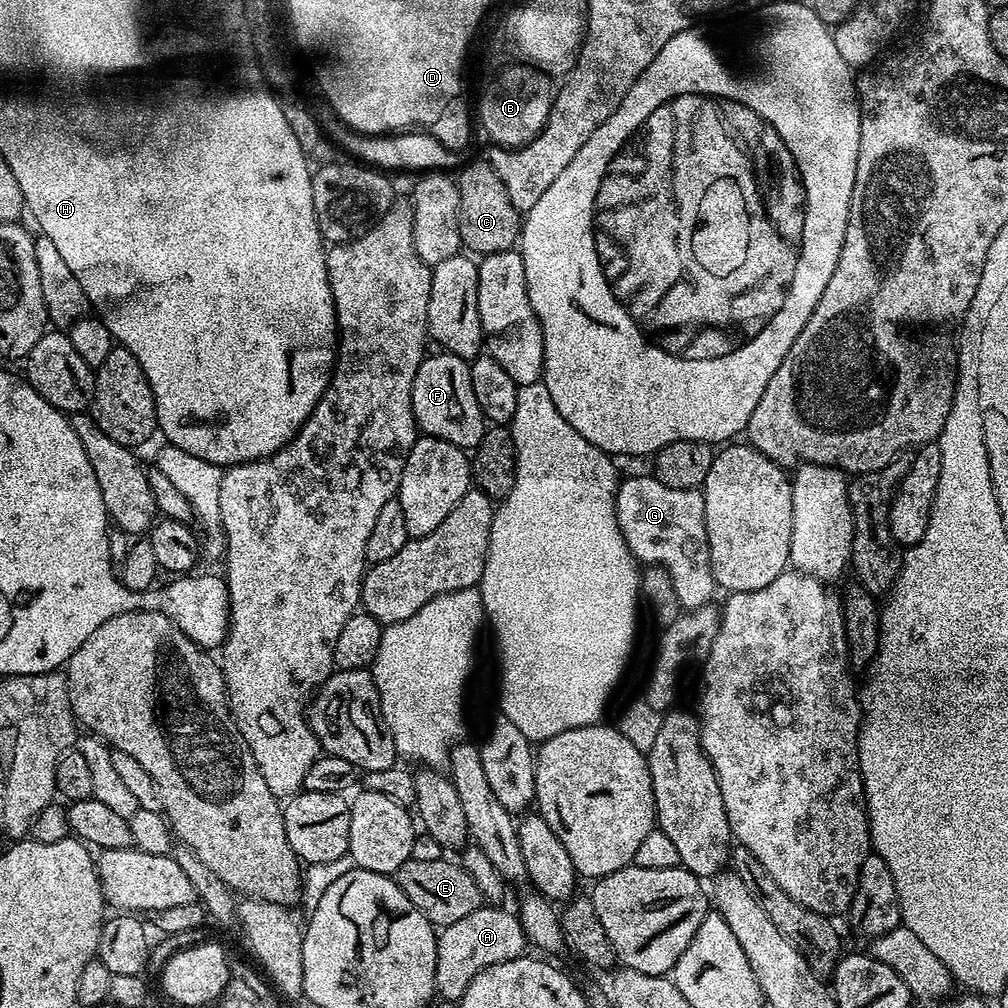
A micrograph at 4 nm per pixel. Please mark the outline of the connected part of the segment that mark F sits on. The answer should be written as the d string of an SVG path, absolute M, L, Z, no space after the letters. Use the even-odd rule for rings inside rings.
M443 350L437 353L437 356L425 355L424 361L418 366L418 374L414 374L412 409L417 429L423 435L445 440L465 450L475 450L486 431L486 421L484 412L478 406L478 398L474 398L474 386L470 386L469 361Z

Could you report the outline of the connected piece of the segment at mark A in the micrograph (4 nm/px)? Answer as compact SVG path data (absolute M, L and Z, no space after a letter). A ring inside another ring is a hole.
M481 906L474 910L474 914L466 914L466 918L459 922L450 922L450 926L439 929L436 937L436 991L439 999L459 1002L470 982L474 982L482 970L525 955L526 937L519 915L506 909L504 906Z

